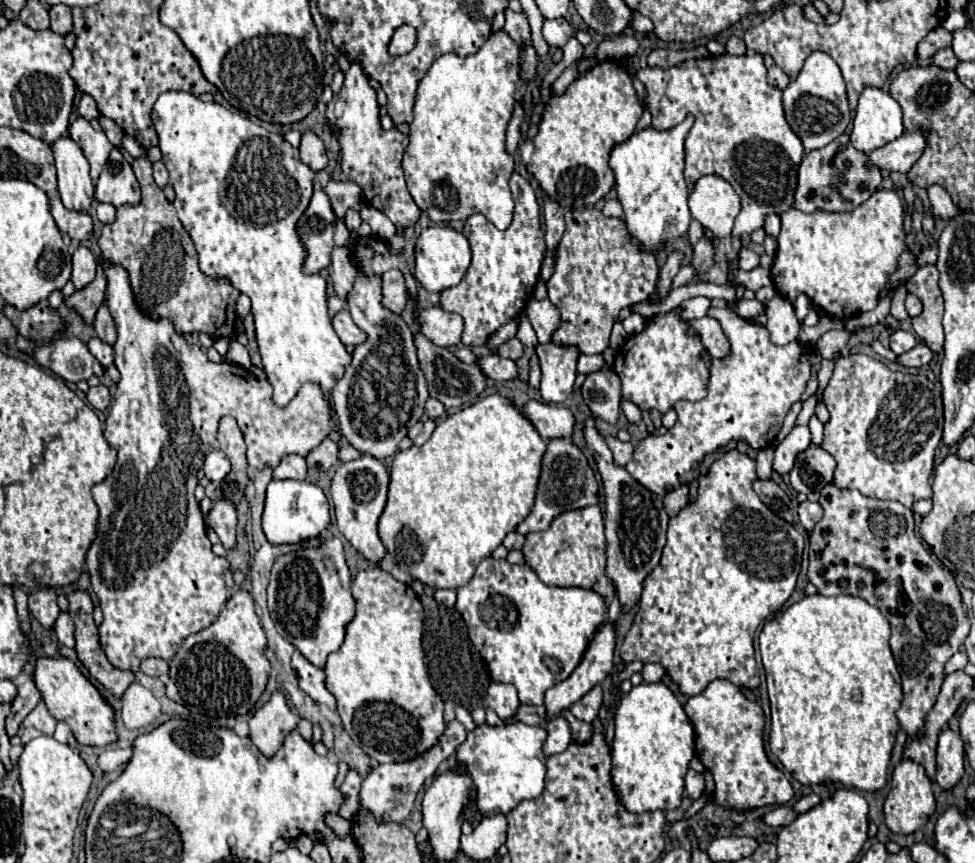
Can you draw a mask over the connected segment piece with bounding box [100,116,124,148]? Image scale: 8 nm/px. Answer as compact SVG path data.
M100 116L100 126L102 126L104 134L108 136L108 140L110 140L114 146L120 148L120 142L122 142L122 136L124 136L122 128L120 128L114 120L110 120L110 118L106 118L106 116Z

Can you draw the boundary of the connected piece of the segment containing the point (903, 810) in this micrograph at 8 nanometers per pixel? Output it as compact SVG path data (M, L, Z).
M902 760L894 768L892 788L884 800L884 823L896 834L914 834L916 830L924 828L934 808L936 800L932 792L932 780L928 778L926 770L912 760Z

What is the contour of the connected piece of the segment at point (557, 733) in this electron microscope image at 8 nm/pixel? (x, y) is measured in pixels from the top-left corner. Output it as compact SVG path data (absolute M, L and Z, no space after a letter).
M550 718L544 726L544 730L548 732L546 740L544 740L544 754L552 756L552 754L560 754L568 748L568 744L572 742L570 736L570 726L564 718Z

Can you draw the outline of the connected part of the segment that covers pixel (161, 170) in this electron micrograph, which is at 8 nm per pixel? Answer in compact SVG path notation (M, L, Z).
M154 162L154 182L164 188L168 184L168 170L162 162Z

